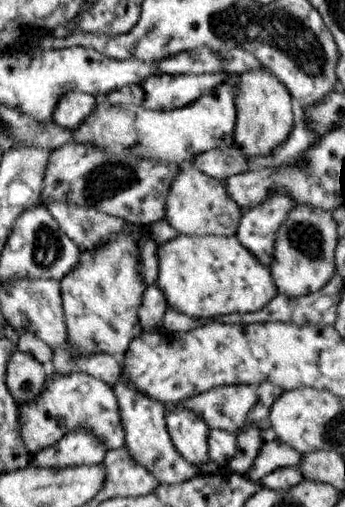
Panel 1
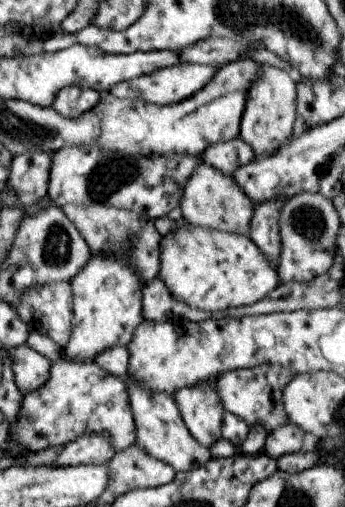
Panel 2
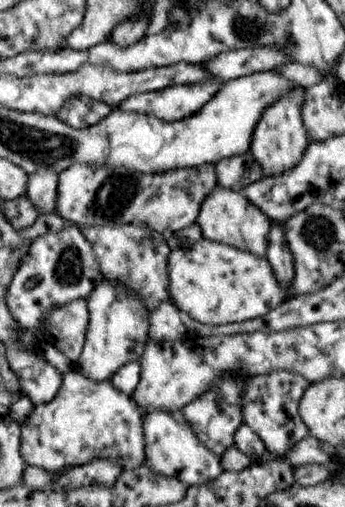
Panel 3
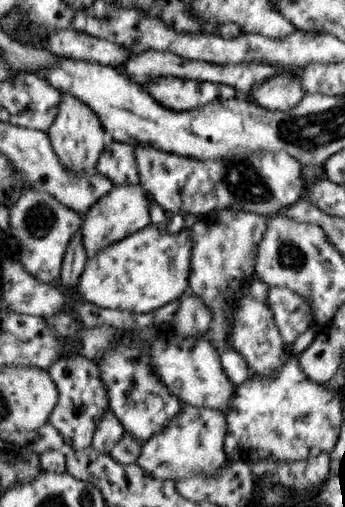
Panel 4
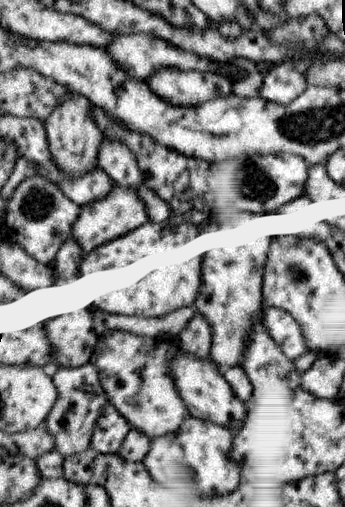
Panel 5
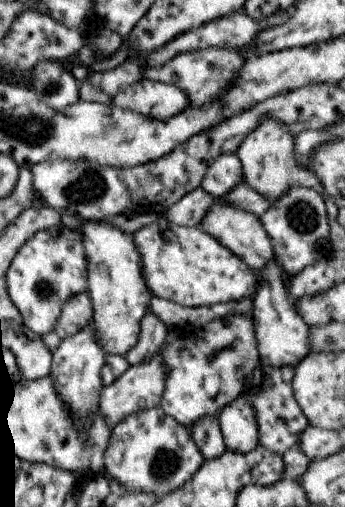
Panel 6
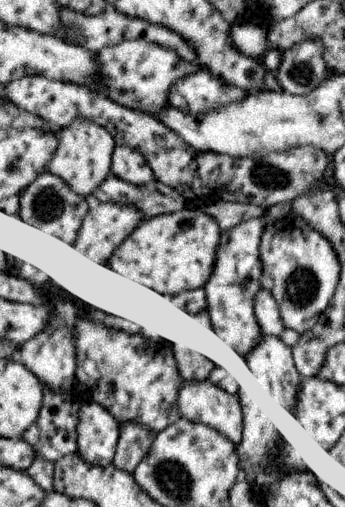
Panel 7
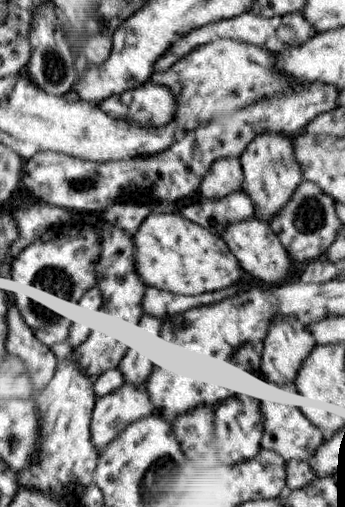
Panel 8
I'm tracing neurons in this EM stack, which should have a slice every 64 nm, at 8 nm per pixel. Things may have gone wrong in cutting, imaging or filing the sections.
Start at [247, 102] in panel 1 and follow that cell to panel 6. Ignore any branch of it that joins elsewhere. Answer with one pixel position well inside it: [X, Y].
[268, 156]

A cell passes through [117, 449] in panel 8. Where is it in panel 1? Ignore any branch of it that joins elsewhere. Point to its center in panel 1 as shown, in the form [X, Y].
[146, 440]

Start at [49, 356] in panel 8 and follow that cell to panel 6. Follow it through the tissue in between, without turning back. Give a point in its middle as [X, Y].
[34, 359]

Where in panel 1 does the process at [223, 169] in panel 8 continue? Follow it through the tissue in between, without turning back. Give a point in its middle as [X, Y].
[217, 164]

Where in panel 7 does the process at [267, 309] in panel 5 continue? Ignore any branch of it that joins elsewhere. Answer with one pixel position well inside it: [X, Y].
[265, 309]

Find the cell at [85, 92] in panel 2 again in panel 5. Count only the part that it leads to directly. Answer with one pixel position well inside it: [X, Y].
[284, 83]

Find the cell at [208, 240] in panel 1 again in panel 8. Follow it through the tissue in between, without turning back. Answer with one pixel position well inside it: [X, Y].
[184, 257]

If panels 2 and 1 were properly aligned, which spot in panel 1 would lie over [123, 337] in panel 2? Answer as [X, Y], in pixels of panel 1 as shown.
[115, 350]

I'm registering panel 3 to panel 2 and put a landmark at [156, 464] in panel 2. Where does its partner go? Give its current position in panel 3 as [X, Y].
[171, 478]

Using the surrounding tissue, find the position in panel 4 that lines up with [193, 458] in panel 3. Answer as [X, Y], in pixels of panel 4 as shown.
[164, 451]

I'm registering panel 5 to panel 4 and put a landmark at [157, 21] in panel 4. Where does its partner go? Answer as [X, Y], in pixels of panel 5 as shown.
[154, 4]

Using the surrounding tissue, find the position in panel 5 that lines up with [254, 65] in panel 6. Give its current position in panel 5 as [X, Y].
[84, 52]

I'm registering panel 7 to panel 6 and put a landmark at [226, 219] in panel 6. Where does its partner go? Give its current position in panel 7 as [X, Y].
[128, 205]

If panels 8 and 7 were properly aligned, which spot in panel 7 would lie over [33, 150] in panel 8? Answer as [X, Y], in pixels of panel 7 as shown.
[322, 143]

